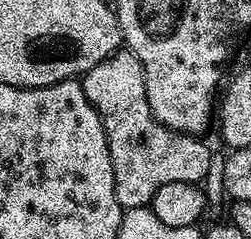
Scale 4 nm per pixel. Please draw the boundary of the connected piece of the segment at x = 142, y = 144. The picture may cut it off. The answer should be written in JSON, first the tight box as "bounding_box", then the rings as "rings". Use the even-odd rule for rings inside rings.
{"bounding_box":[82,47,212,210],"rings":[[[126,47],[121,48],[102,63],[94,66],[89,73],[83,74],[82,84],[86,91],[86,99],[90,99],[104,125],[116,180],[116,198],[125,210],[151,206],[152,196],[158,191],[158,187],[166,187],[166,183],[203,182],[203,177],[212,169],[211,151],[200,142],[203,140],[199,136],[191,133],[175,133],[152,114],[146,95],[144,68],[138,55],[134,55]]]}

